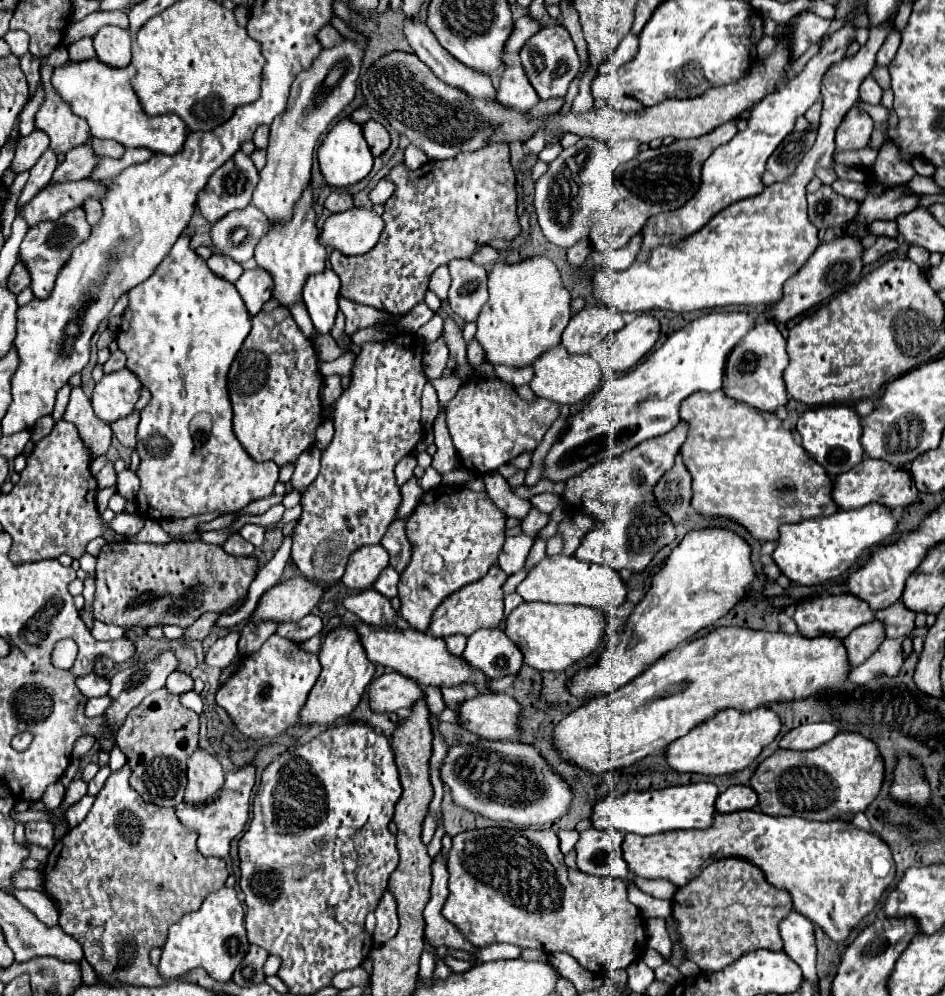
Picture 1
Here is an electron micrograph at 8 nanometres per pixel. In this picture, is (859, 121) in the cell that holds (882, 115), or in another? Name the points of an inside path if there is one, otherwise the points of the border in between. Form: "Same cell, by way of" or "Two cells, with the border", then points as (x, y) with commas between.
Two cells, with the border (856, 105), (857, 108), (860, 108), (863, 112), (869, 114), (876, 125)

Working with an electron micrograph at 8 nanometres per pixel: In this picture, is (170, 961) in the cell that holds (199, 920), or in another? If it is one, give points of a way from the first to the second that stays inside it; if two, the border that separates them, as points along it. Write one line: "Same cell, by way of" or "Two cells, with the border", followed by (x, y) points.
Same cell, by way of (170, 943)

